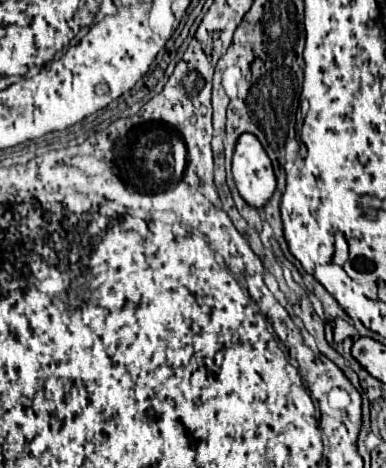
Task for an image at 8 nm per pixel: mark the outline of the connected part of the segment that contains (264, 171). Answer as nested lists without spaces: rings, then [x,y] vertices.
[[[242,133],[232,157],[232,175],[240,195],[254,207],[262,207],[276,189],[272,163],[252,133]]]

